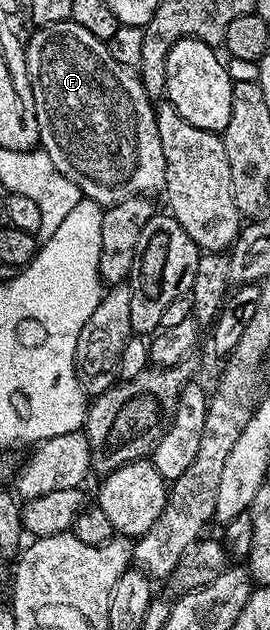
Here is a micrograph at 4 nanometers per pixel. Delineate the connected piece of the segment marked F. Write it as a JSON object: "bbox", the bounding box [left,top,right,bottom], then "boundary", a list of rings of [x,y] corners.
{"bbox":[24,20,166,208],"boundary":[[[71,20],[59,22],[49,26],[41,26],[33,31],[32,39],[27,39],[24,52],[26,78],[28,74],[27,81],[30,83],[30,106],[35,111],[38,120],[39,145],[50,156],[50,160],[54,160],[54,168],[58,168],[58,172],[62,172],[62,176],[66,176],[66,180],[74,180],[74,184],[78,184],[81,195],[94,200],[101,208],[113,206],[127,198],[156,196],[156,193],[159,195],[166,184],[166,160],[162,156],[162,140],[156,123],[154,102],[148,97],[139,77],[129,67],[118,64],[118,60],[114,60],[114,56],[110,56],[106,42],[98,40],[98,36],[86,32],[86,28],[82,28],[77,22]]]}

